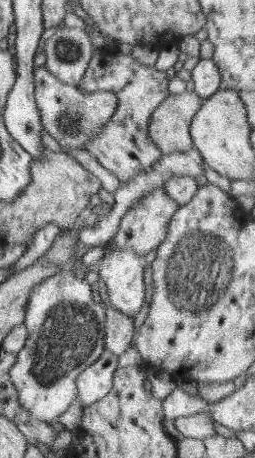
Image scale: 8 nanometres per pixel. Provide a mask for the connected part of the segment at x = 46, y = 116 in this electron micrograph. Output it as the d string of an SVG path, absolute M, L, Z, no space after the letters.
M45 65L34 69L34 97L43 129L59 143L63 152L85 149L87 141L99 137L117 107L116 94L113 91L85 93L79 87L59 81L53 73L49 73Z

